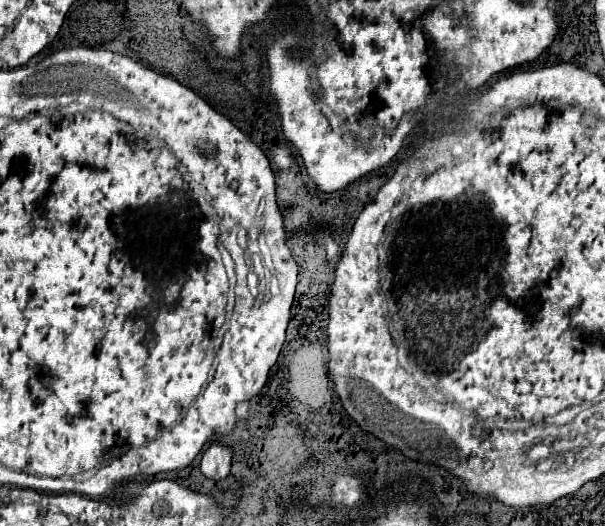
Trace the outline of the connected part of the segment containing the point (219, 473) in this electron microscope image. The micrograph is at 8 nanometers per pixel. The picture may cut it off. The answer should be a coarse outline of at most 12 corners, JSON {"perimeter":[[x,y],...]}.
{"perimeter":[[210,445],[200,469],[204,477],[222,481],[230,473],[230,449]]}

